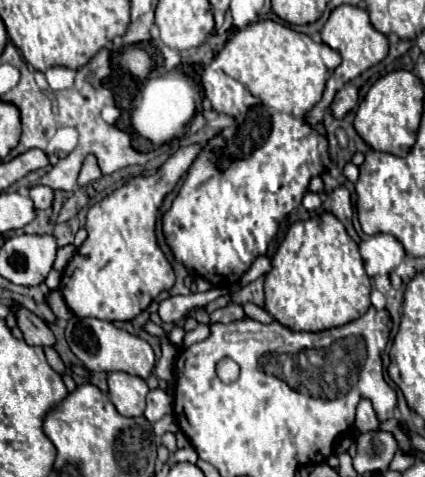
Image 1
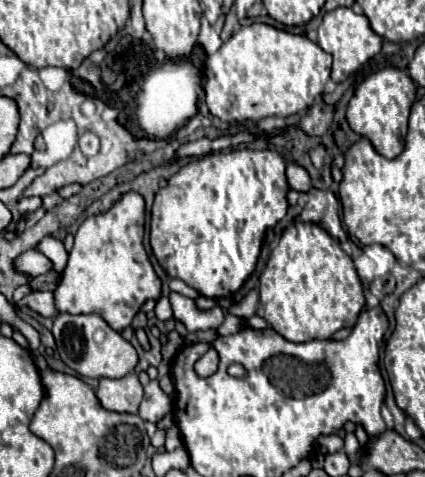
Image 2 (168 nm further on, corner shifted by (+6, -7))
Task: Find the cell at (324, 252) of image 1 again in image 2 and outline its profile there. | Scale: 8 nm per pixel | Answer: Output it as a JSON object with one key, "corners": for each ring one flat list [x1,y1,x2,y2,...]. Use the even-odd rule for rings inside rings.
{"corners":[[290,224,272,250,260,276,262,318,290,342,330,338,340,328,352,328,364,308,362,282,352,258,320,224]]}

